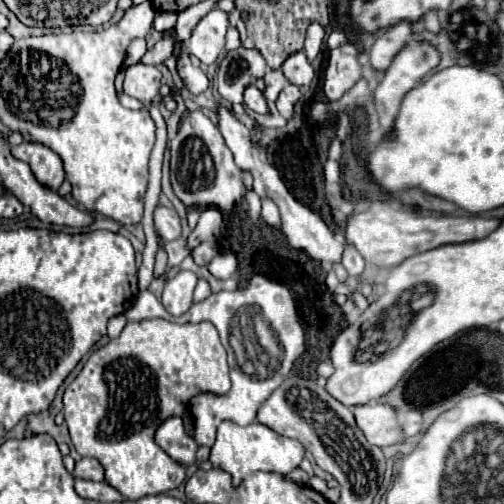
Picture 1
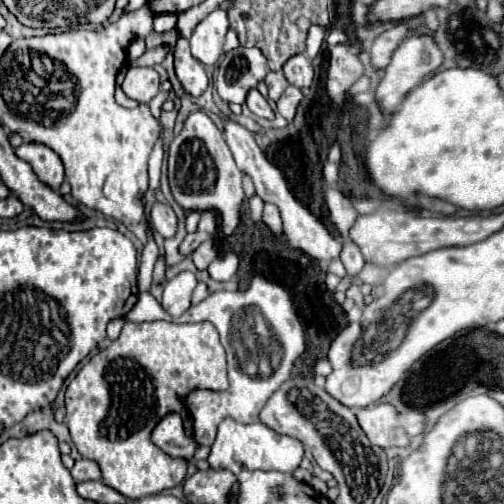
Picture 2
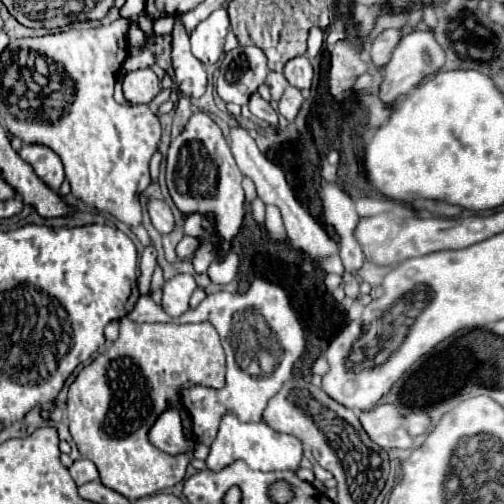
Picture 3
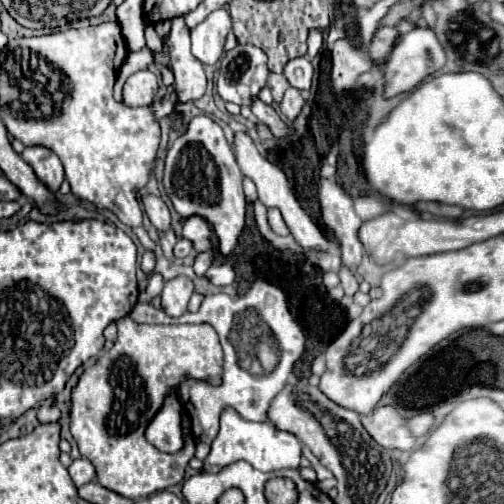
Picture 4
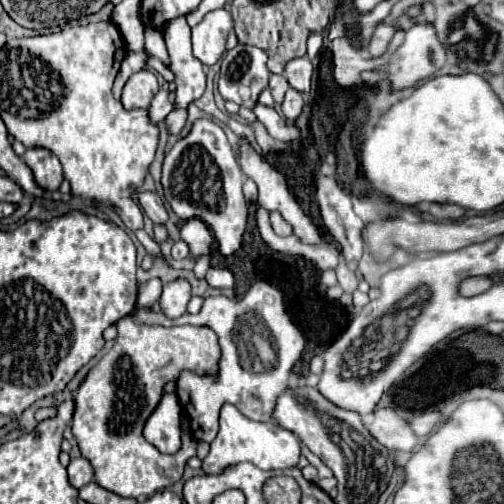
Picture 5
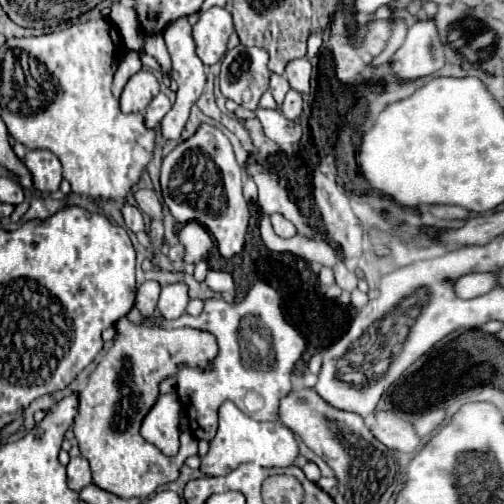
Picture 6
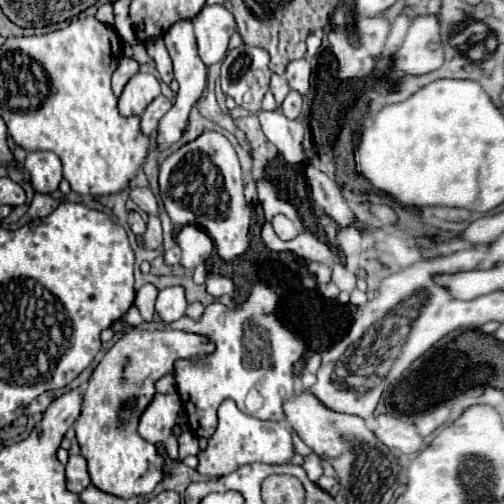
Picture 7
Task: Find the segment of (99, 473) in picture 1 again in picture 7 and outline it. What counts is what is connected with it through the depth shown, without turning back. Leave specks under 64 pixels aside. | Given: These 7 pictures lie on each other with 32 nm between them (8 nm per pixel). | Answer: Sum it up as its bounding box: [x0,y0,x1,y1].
[66,456,90,494]

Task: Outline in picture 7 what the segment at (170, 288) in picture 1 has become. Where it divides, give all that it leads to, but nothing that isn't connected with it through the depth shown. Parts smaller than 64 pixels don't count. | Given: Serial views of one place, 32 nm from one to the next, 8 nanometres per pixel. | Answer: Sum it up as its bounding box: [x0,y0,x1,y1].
[156,286,186,322]

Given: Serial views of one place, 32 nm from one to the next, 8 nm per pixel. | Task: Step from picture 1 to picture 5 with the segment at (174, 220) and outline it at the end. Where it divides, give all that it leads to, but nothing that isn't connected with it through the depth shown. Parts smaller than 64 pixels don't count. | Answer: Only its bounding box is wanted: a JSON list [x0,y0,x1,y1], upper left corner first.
[138,192,168,226]

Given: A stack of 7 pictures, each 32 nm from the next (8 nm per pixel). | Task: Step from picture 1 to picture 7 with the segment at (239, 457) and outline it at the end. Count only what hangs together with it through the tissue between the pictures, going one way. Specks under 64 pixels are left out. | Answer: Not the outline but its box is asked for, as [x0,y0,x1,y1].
[198,400,294,478]

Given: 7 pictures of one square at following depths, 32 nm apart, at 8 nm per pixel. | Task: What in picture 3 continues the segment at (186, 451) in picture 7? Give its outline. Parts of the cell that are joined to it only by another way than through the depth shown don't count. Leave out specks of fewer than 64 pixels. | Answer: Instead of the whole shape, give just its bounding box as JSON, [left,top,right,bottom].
[66,318,224,500]

